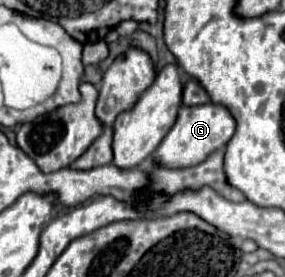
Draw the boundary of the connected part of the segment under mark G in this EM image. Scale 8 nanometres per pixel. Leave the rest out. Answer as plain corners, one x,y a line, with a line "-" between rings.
205,103
205,105
195,105
195,107
183,105
179,109
179,117
177,117
173,129
165,135
161,145
155,149
153,161
157,161
165,167
173,167
173,169
199,165
213,151
225,147
229,143
229,139
233,137
233,133
235,133
235,119
227,107
217,105
217,103

